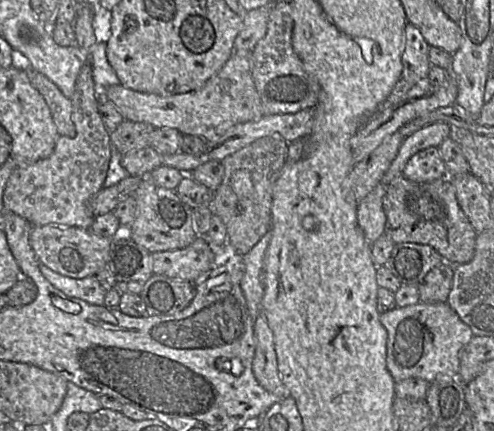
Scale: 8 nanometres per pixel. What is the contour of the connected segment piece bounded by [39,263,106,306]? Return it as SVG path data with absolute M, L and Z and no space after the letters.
M39 263L39 268L44 277L67 296L79 298L94 305L104 305L106 291L95 276L76 279L57 273L42 263Z

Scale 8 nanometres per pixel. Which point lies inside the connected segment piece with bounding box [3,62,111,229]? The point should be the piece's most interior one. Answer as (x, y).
(56, 190)

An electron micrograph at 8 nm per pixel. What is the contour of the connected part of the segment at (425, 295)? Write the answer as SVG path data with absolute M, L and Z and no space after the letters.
M444 261L425 275L417 286L421 302L447 302L453 283L453 267L454 265Z

